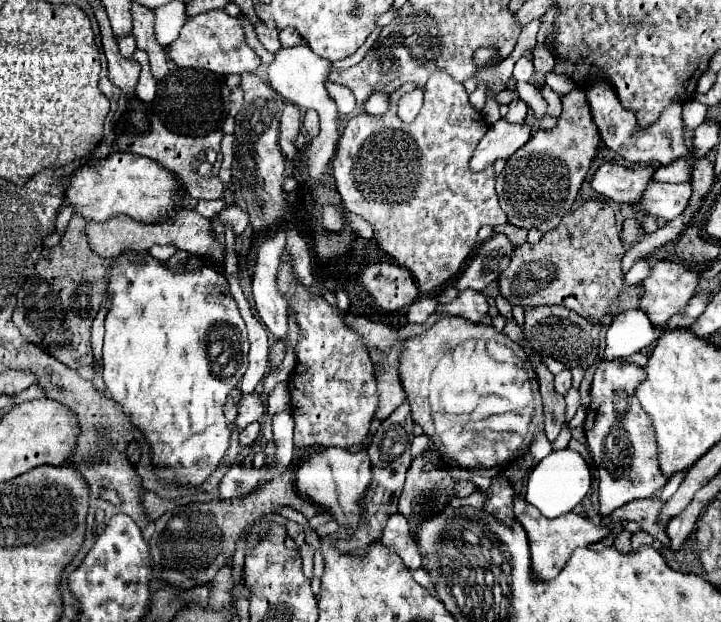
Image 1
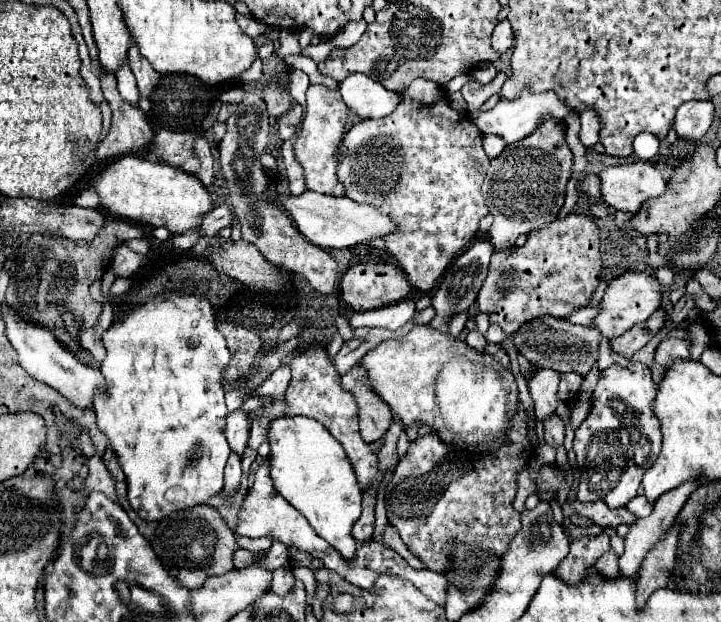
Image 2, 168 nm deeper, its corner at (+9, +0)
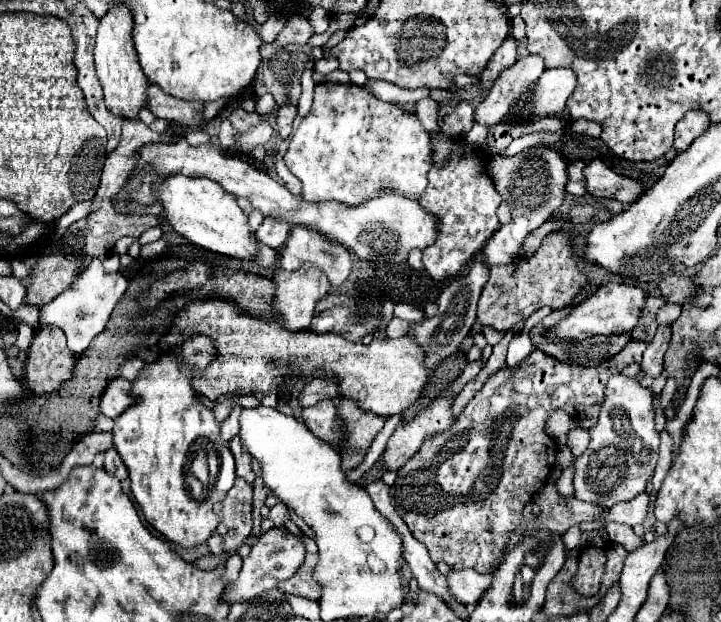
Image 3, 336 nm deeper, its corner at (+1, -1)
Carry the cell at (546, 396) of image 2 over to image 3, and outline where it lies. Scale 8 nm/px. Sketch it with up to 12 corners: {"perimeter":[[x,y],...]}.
{"perimeter":[[562,410],[550,414],[548,434],[564,444],[566,434],[576,428],[574,418]]}

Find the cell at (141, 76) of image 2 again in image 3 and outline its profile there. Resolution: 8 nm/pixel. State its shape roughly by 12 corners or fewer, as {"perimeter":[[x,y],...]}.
{"perimeter":[[148,84],[148,110],[190,126],[200,120],[200,102],[172,98]]}

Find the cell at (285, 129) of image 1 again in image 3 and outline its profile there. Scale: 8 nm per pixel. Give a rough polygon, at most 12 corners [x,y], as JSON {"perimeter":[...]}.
{"perimeter":[[262,44],[262,74],[276,104],[296,104],[312,68],[308,44]]}

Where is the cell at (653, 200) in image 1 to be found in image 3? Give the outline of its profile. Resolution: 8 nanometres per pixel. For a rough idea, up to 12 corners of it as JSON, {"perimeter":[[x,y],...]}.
{"perimeter":[[602,160],[584,168],[594,198],[632,206],[648,190],[644,182],[612,172]]}

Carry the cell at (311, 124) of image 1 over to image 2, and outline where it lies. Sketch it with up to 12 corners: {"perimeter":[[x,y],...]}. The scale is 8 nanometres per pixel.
{"perimeter":[[294,103],[278,117],[280,139],[296,135],[302,107]]}

